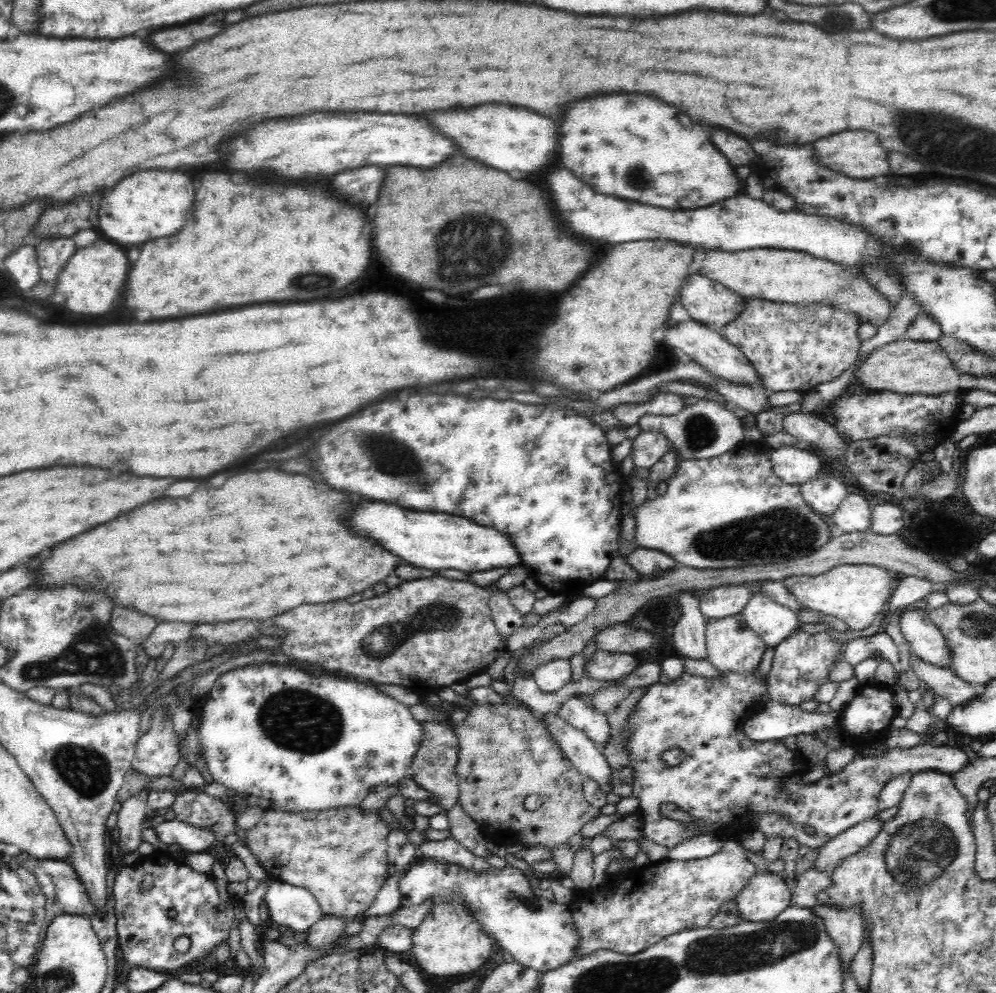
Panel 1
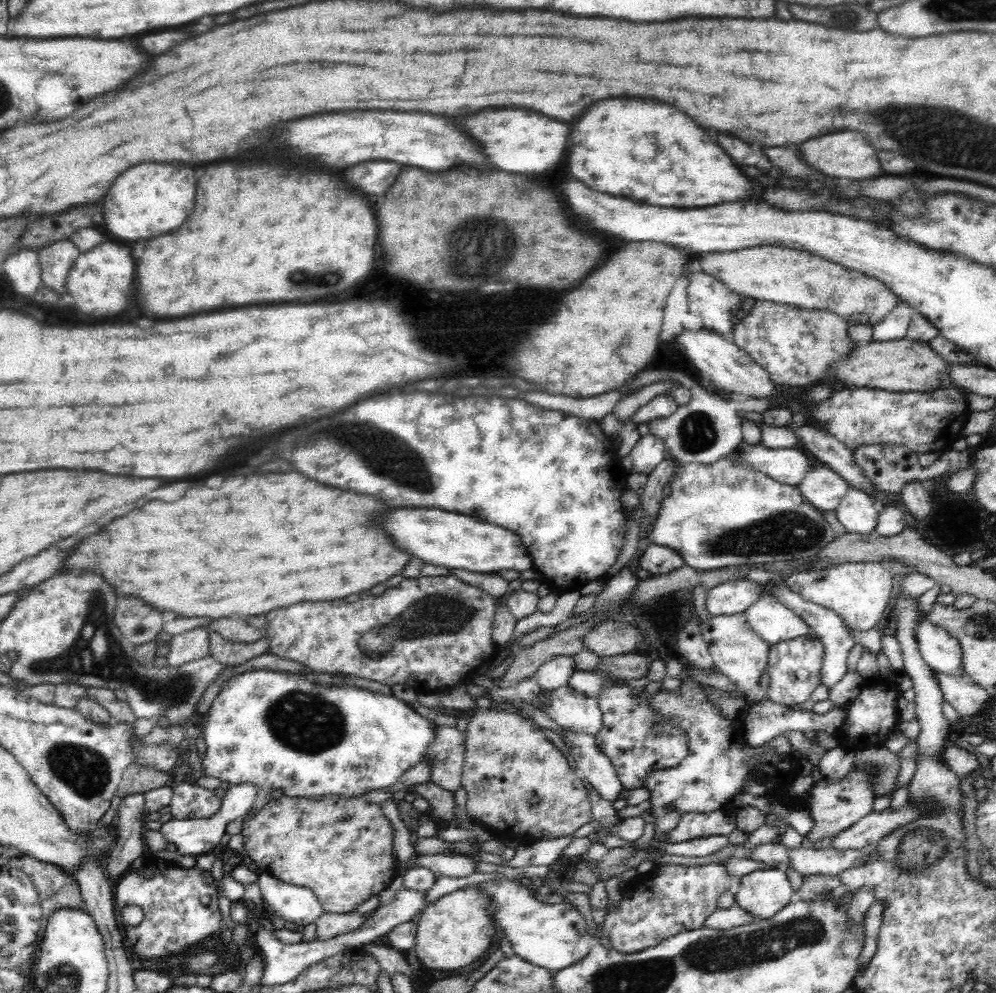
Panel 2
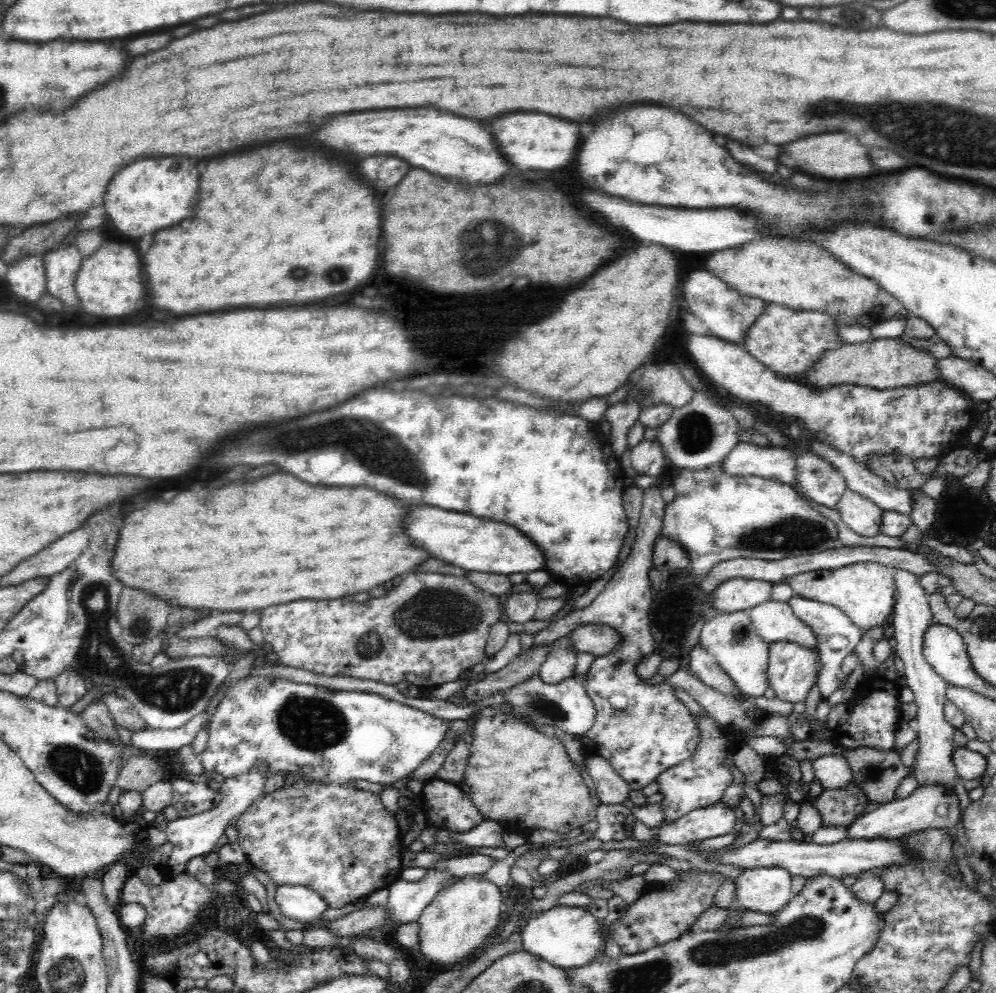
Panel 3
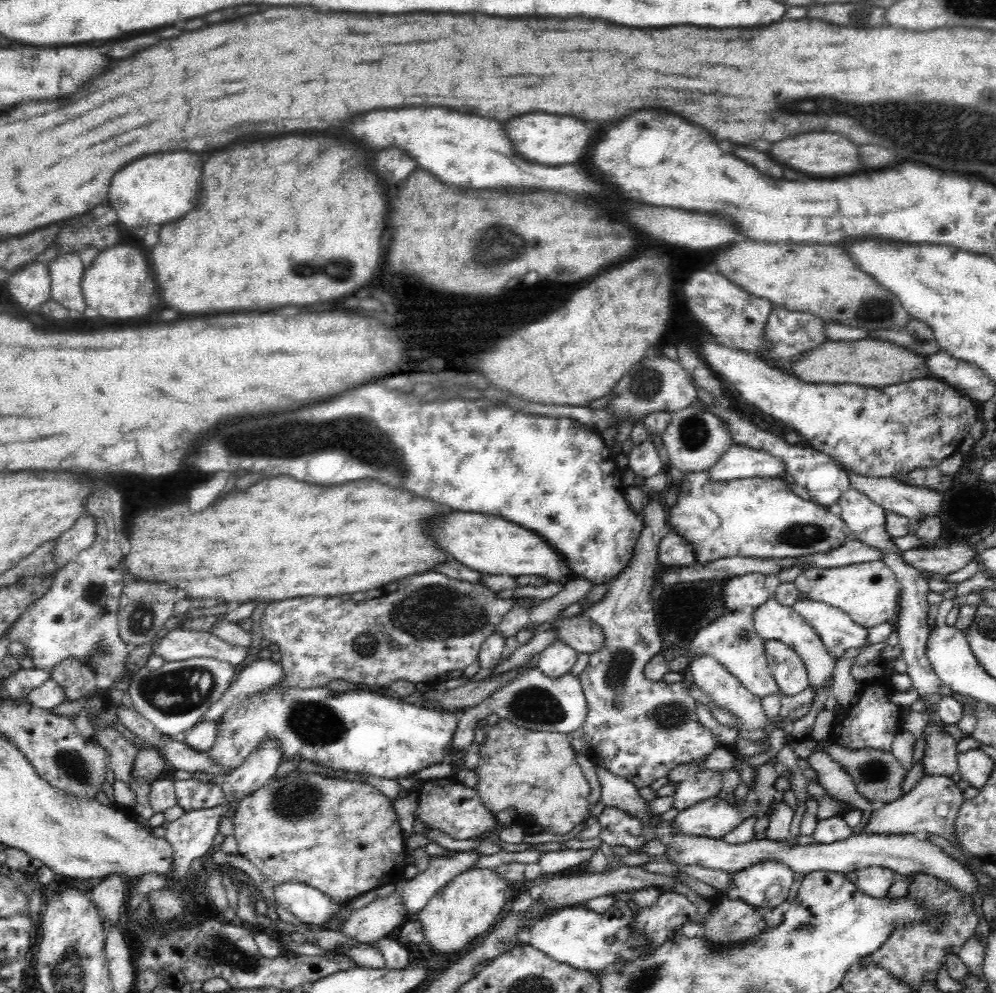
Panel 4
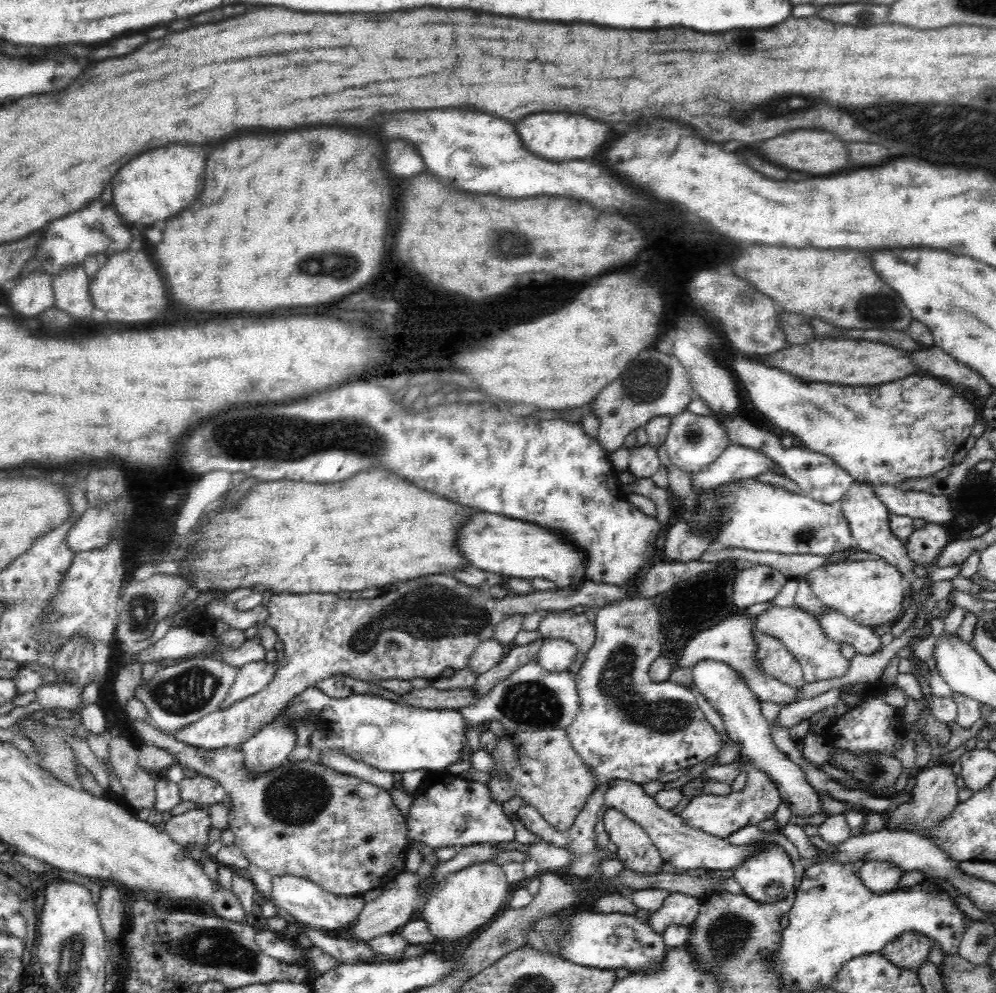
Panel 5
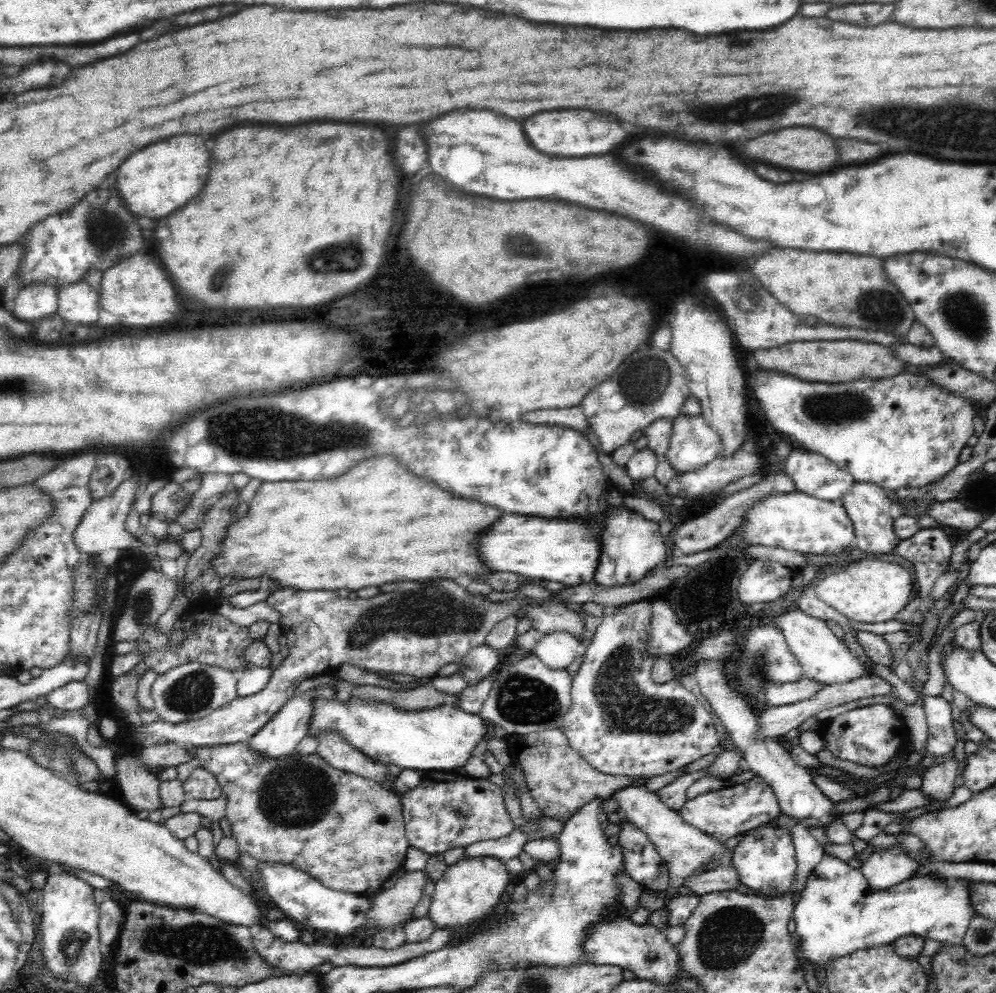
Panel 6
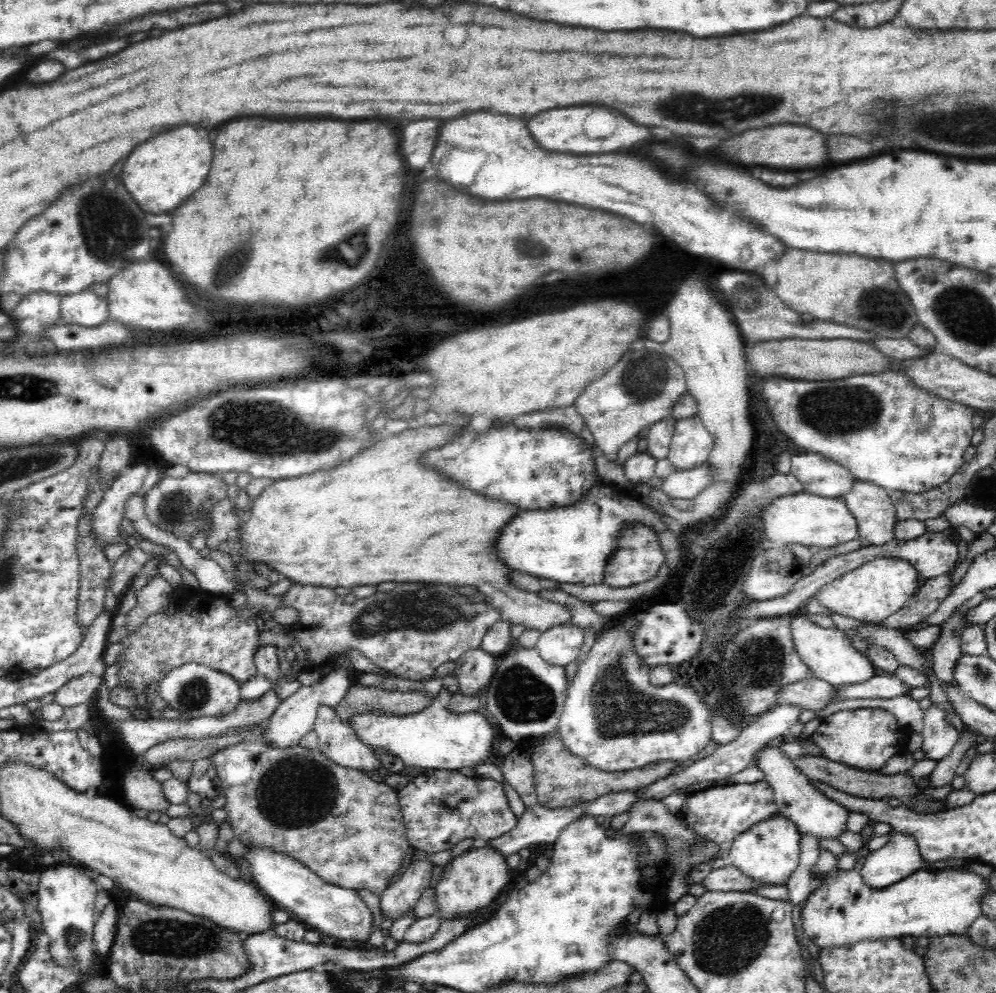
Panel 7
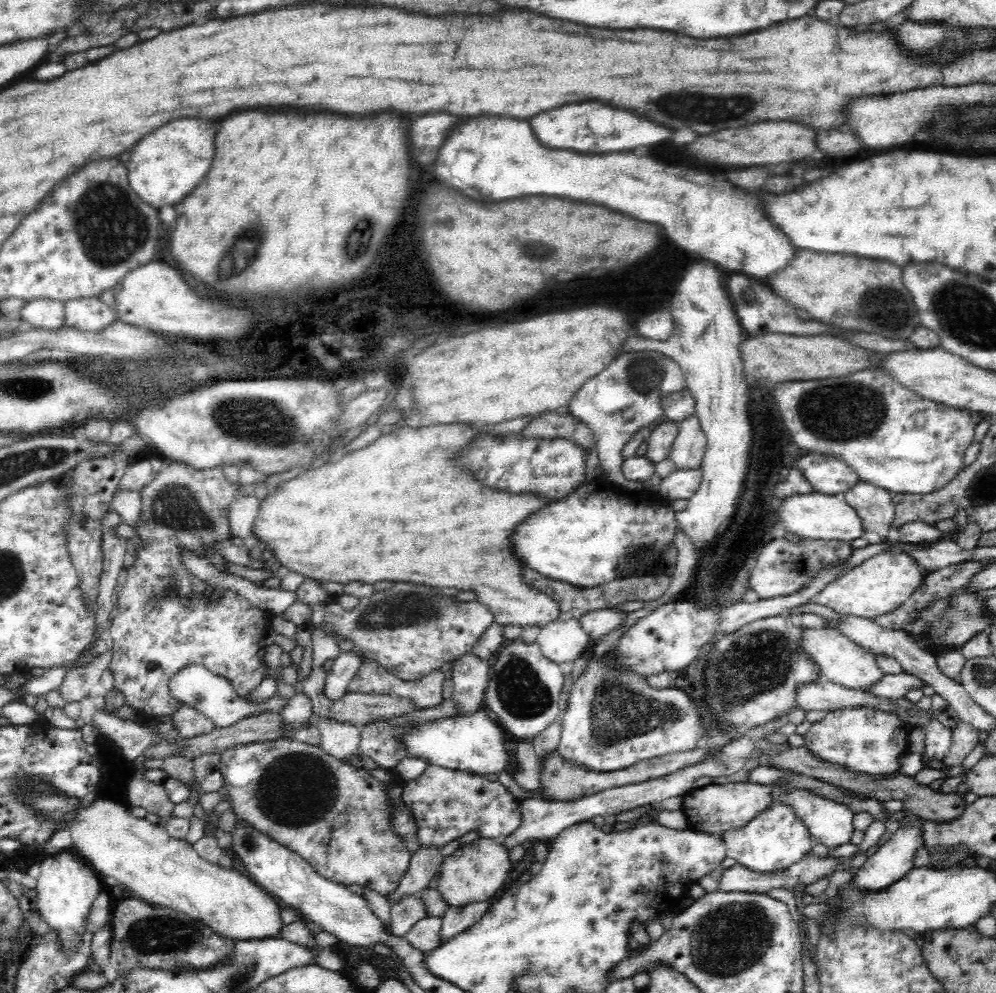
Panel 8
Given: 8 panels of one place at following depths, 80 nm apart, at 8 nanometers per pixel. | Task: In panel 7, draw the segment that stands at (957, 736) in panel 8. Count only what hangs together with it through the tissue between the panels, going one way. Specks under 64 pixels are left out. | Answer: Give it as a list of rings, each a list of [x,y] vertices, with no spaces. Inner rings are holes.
[[[963,731],[959,736],[958,742],[954,748],[942,760],[937,761],[937,765],[928,774],[929,787],[942,788],[943,786],[950,785],[954,776],[956,776],[956,768],[960,766],[960,760],[972,744],[978,744],[978,740],[970,736],[970,734]]]

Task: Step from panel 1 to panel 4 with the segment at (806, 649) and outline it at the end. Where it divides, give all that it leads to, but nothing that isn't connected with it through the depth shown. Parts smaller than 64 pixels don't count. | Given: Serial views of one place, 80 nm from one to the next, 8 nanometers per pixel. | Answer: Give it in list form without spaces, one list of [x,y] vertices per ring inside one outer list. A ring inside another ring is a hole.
[[[766,641],[765,655],[770,669],[780,685],[780,695],[796,696],[809,687],[805,662],[796,650],[781,641]]]

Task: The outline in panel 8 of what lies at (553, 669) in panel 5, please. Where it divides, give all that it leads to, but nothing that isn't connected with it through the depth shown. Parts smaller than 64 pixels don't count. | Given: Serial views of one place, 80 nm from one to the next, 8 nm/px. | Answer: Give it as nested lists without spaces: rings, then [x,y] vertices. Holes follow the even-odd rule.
[[[565,617],[542,628],[536,643],[544,657],[562,664],[580,658],[589,642],[590,636],[581,628],[579,619]]]

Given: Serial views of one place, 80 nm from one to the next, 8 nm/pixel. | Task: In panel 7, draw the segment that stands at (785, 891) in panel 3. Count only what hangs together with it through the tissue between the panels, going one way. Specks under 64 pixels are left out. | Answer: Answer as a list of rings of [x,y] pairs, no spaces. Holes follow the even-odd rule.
[[[774,815],[738,834],[730,845],[729,858],[740,873],[757,882],[758,886],[786,886],[799,864],[800,838],[801,833],[788,817]]]

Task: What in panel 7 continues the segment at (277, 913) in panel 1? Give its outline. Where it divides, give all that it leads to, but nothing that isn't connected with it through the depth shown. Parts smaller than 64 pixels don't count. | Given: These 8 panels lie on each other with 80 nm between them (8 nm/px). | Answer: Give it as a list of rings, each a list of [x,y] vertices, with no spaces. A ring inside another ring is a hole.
[[[250,846],[244,848],[246,861],[252,870],[252,883],[275,904],[276,908],[286,911],[291,918],[312,926],[313,930],[325,932],[334,938],[364,942],[368,940],[373,917],[355,890],[324,883],[306,866],[284,854],[275,854]]]

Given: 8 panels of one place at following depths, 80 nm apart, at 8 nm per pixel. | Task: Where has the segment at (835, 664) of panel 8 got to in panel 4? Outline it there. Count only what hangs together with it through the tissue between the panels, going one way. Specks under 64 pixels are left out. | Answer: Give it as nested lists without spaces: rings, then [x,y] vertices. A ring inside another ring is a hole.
[[[774,596],[753,610],[753,625],[757,634],[766,641],[781,641],[797,651],[798,656],[805,662],[809,686],[814,693],[822,687],[825,680],[829,680],[837,660],[832,659],[826,651],[826,647],[820,641],[818,634],[810,624],[806,623],[792,606],[782,605],[774,599]]]

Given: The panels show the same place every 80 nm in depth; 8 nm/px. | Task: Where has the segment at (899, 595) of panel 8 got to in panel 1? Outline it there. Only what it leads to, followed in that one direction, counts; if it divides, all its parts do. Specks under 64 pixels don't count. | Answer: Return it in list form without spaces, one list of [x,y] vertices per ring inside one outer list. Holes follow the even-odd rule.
[[[841,564],[828,572],[816,576],[786,576],[784,588],[796,597],[796,603],[810,610],[817,610],[826,616],[836,616],[851,630],[864,630],[878,621],[884,604],[895,587],[894,577],[879,566],[862,564]]]

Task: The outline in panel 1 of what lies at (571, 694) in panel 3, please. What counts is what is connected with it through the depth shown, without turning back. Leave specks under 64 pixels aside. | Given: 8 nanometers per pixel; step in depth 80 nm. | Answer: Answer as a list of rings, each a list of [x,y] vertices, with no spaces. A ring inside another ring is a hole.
[[[574,695],[561,706],[557,714],[574,728],[584,732],[600,750],[606,746],[610,736],[610,725],[606,715],[596,711],[586,697]]]

